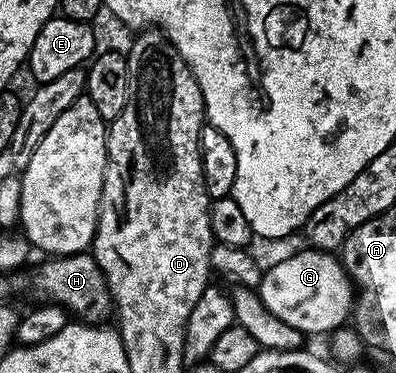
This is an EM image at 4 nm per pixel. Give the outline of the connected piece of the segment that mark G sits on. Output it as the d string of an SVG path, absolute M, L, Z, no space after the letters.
M304 249L295 257L280 262L261 276L259 294L263 305L306 336L332 333L350 318L355 302L355 284L349 278L345 264L336 254L316 249Z

